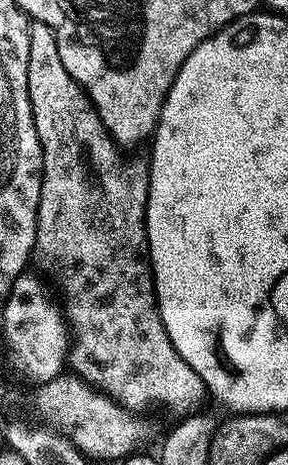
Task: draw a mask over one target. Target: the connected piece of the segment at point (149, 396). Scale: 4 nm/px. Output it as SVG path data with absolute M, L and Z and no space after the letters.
M31 22L28 33L28 97L32 105L32 117L36 121L36 133L40 137L42 146L42 184L40 185L36 247L39 252L42 250L58 266L62 287L70 297L68 305L66 304L66 311L74 332L74 346L70 355L73 374L89 380L99 390L104 390L118 403L130 408L135 413L141 412L143 410L141 407L150 407L153 403L159 403L162 407L184 409L183 411L197 408L197 403L201 401L202 395L207 394L207 389L202 384L202 379L196 373L196 369L192 369L192 365L188 365L188 361L184 361L180 357L180 353L176 353L158 313L158 298L154 296L154 274L150 268L150 250L146 236L146 202L150 188L150 168L145 162L125 163L122 160L118 144L106 132L106 127L100 121L92 101L87 97L86 90L74 80L72 73L68 73L68 69L64 69L64 61L60 61L60 53L56 49L56 37L52 33L52 29L43 23Z

